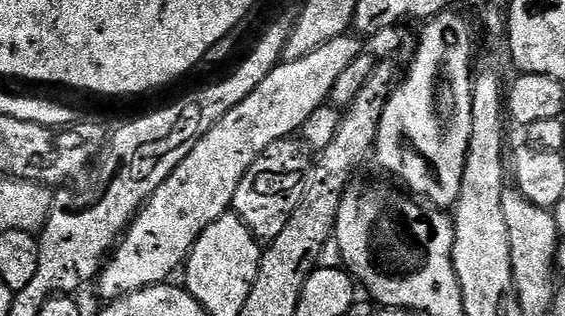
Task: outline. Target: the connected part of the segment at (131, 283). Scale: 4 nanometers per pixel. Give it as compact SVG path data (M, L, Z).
M348 32L321 44L321 48L309 52L309 56L301 56L301 60L280 61L273 72L269 72L269 76L265 76L265 80L257 84L253 93L245 96L245 100L234 106L216 126L209 128L207 135L193 147L189 156L185 156L185 160L181 160L181 164L167 177L165 184L161 184L161 188L157 188L157 192L153 192L151 199L139 209L131 225L127 227L126 234L119 239L113 253L99 271L99 294L107 298L103 300L114 300L124 294L144 290L146 286L166 283L170 279L167 277L178 266L180 269L186 263L201 232L205 232L205 228L209 228L213 220L232 209L231 201L237 192L237 184L241 184L245 172L249 172L249 168L261 157L265 148L302 131L305 120L309 120L309 116L313 116L313 112L317 112L317 108L321 108L330 99L341 72L345 72L345 68L349 68L349 64L353 64L353 60L357 60L361 52L358 40L360 41L354 33Z

